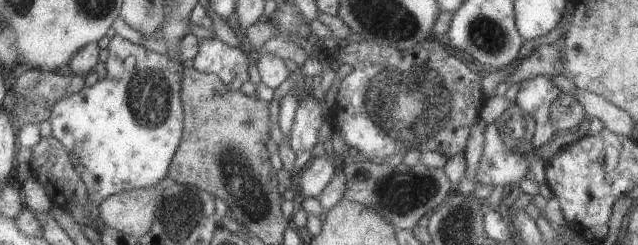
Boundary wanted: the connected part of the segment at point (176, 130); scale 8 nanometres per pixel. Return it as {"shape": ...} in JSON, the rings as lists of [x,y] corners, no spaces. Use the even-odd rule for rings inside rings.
{"shape":[[[114,35],[109,40],[103,54],[106,65],[106,77],[90,87],[84,87],[80,92],[66,95],[52,108],[49,122],[52,136],[56,137],[62,146],[66,147],[73,159],[74,168],[86,185],[89,194],[86,218],[88,225],[94,224],[92,210],[109,196],[130,191],[132,189],[147,189],[168,182],[168,171],[184,138],[184,111],[181,101],[181,84],[183,83],[183,62],[168,54],[151,51],[144,45],[131,43],[120,35]],[[126,58],[134,58],[130,68],[124,66]]]}

